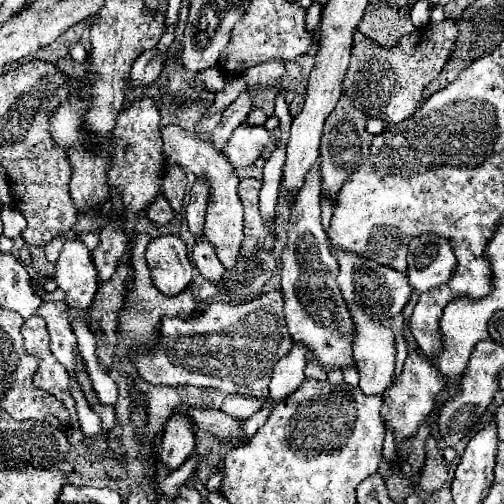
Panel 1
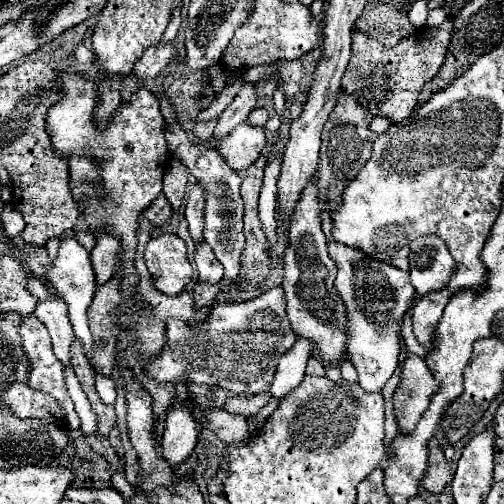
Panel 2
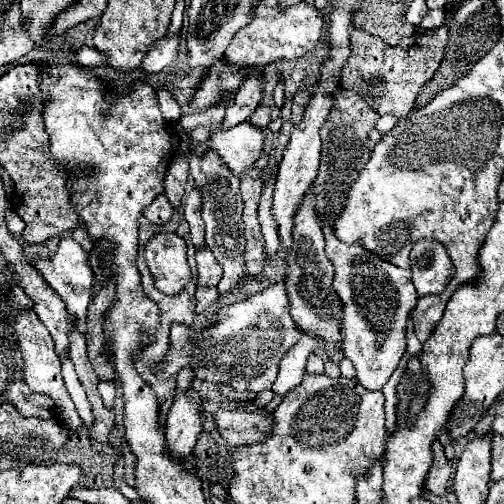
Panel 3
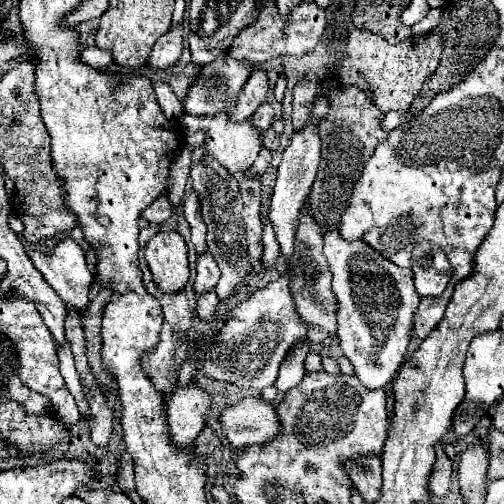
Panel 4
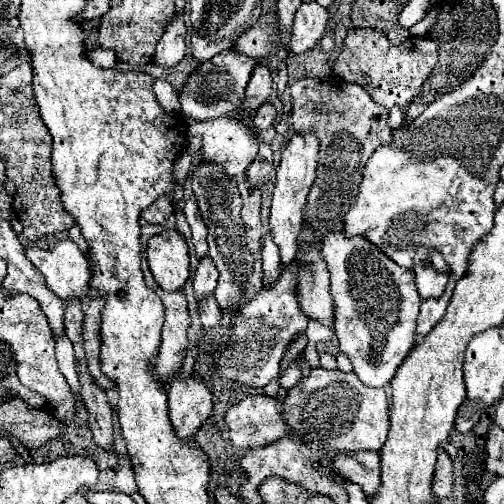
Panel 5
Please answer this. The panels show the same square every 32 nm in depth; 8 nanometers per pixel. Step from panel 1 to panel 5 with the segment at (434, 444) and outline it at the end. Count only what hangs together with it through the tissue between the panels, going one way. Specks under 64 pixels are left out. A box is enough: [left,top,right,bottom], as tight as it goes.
[432,448,454,498]

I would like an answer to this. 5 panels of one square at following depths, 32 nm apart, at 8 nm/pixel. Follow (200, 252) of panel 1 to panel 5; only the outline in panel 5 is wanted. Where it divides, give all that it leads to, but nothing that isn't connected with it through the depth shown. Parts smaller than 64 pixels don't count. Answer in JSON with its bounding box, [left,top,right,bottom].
[192,256,218,300]

